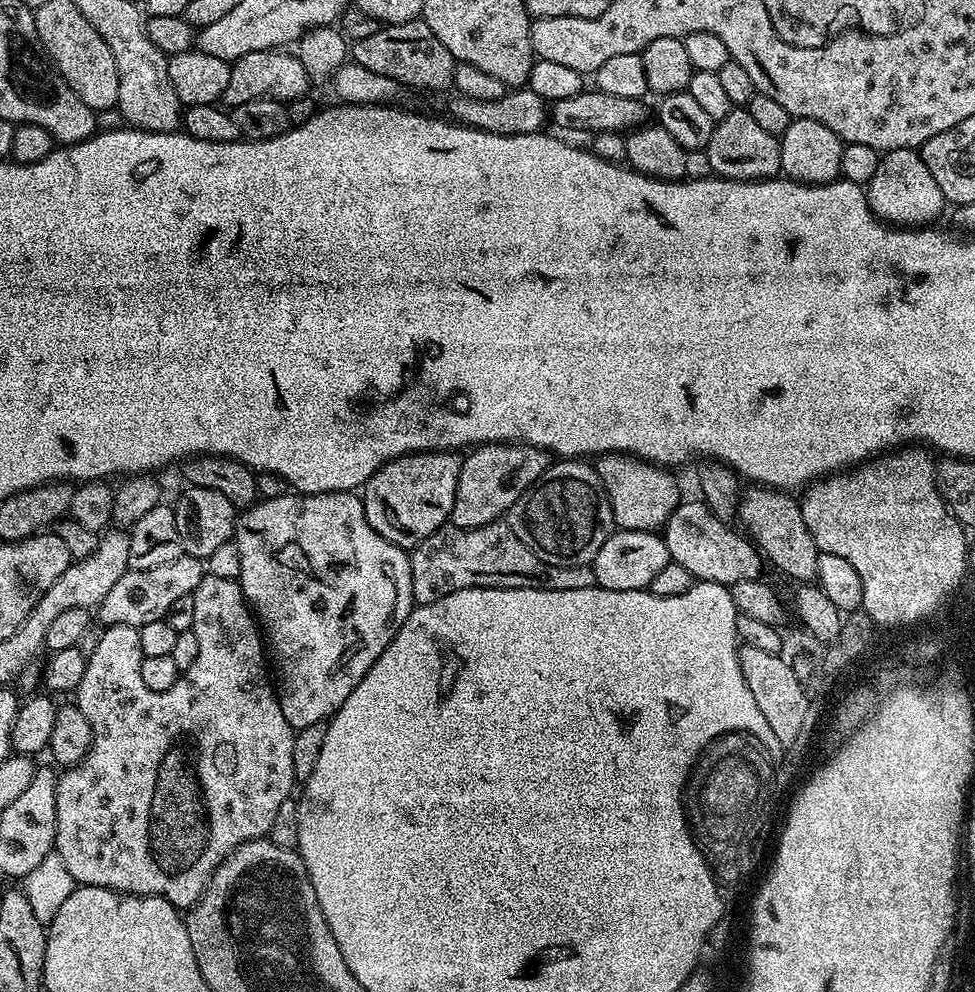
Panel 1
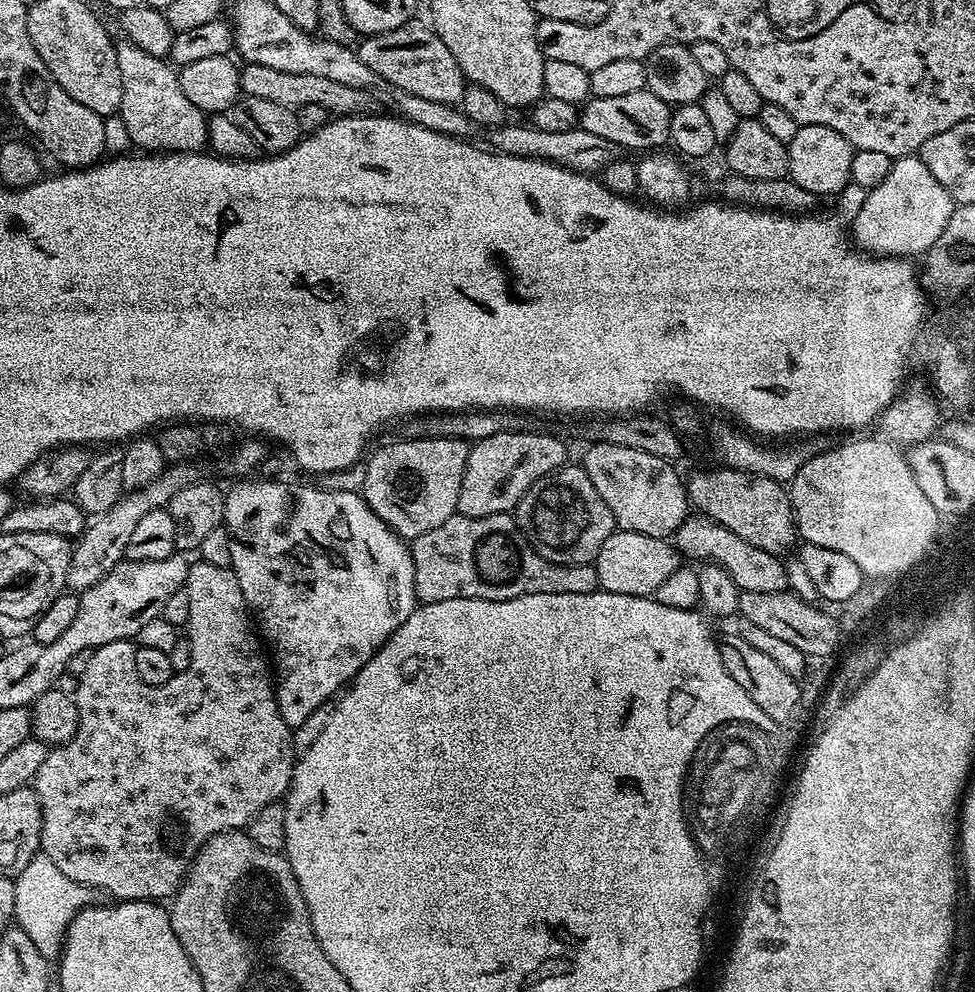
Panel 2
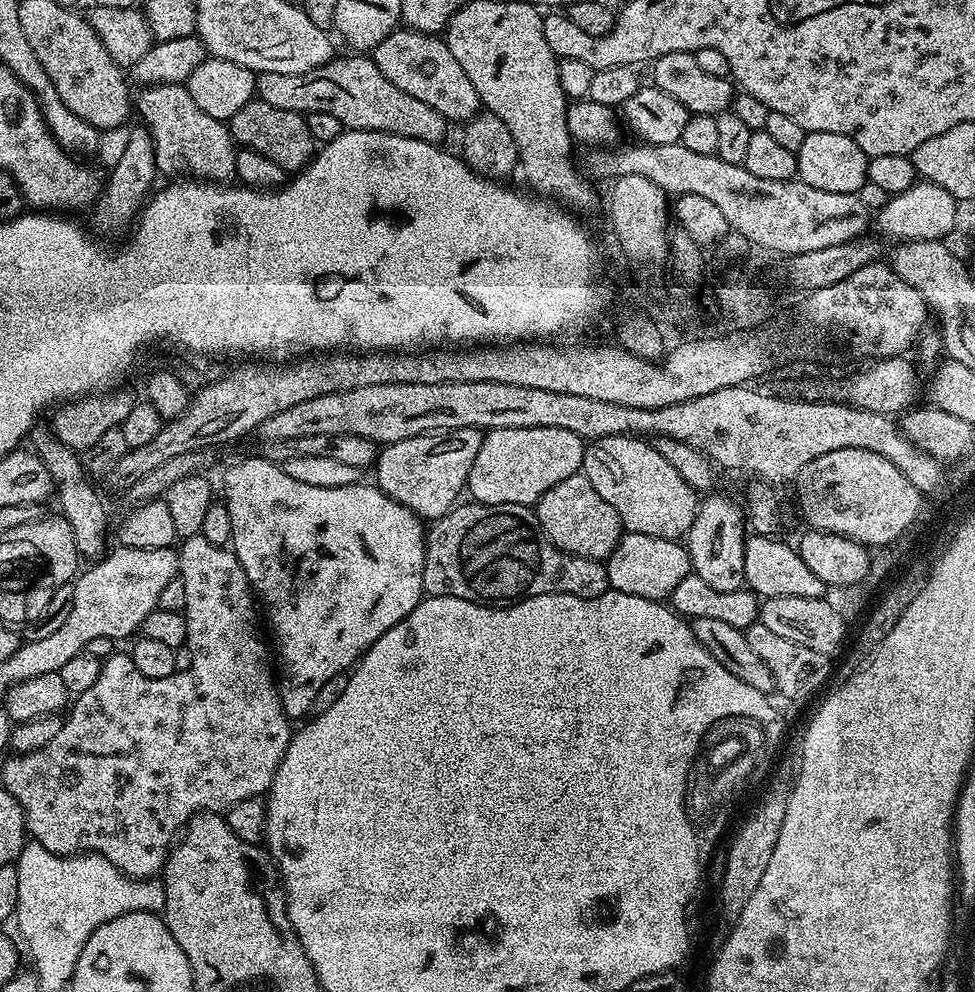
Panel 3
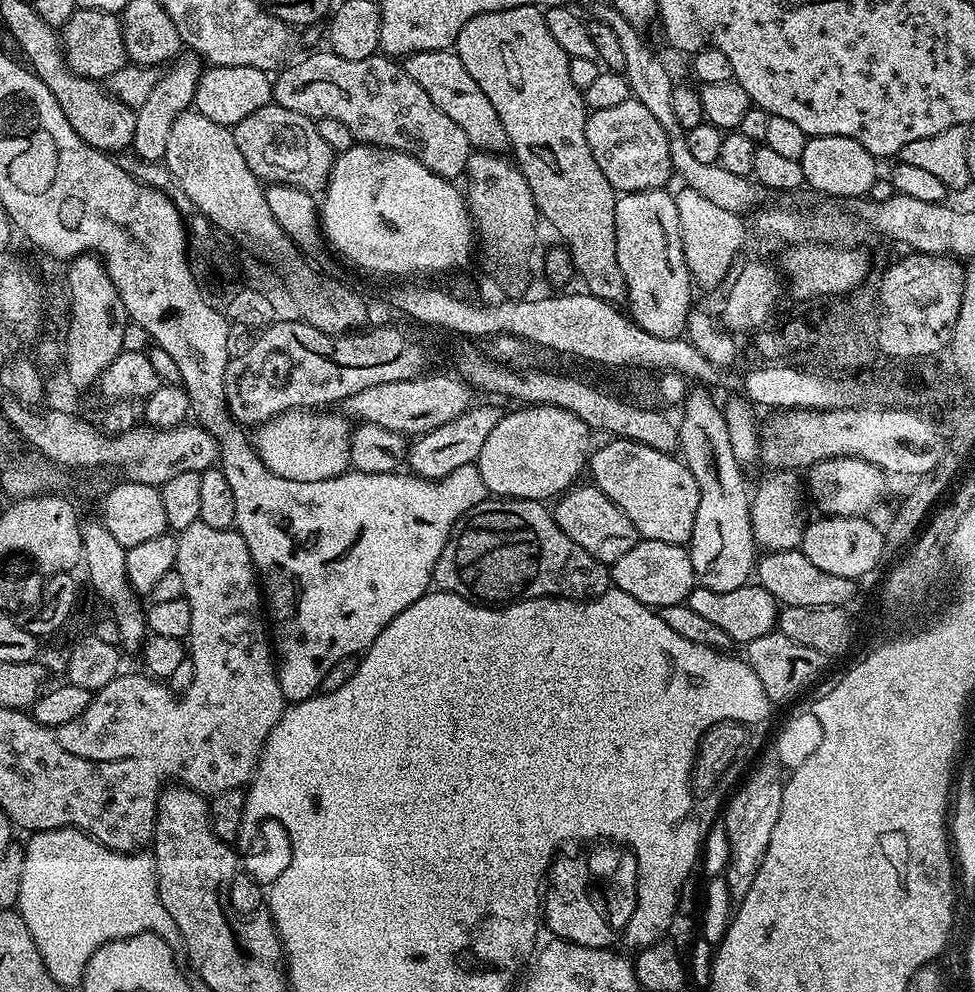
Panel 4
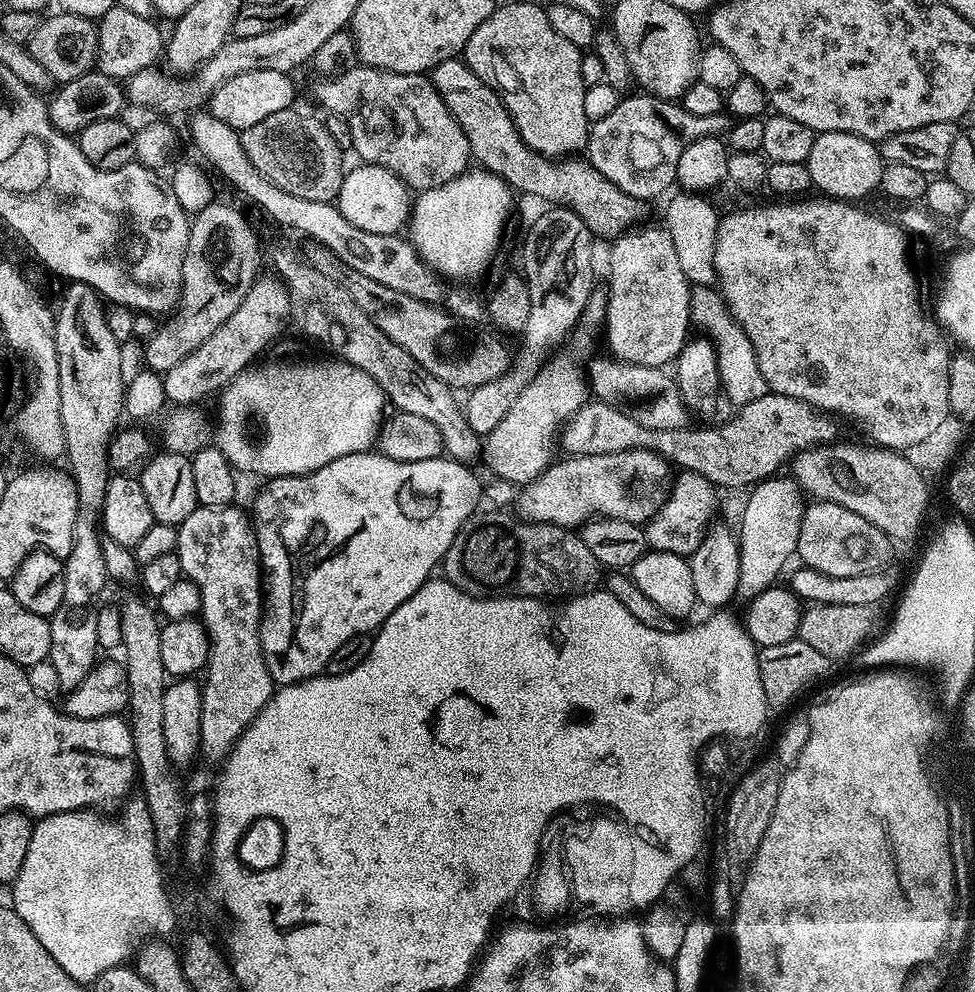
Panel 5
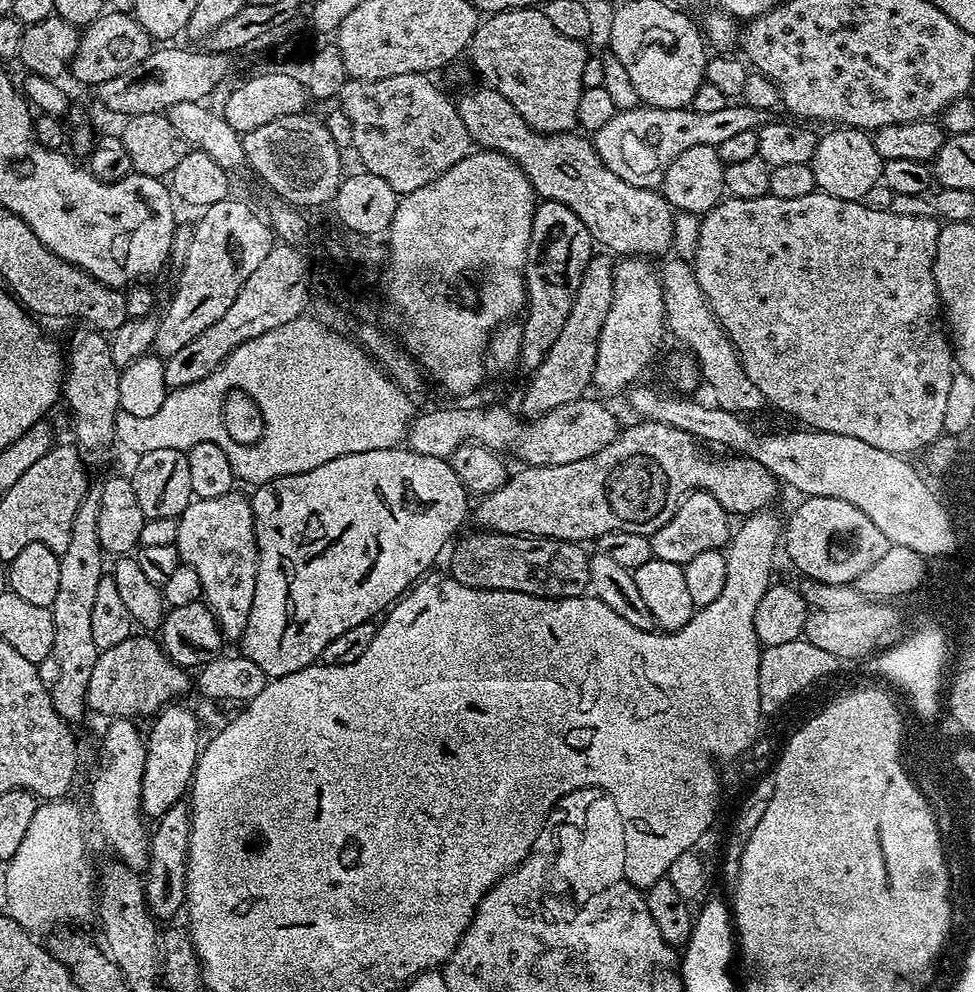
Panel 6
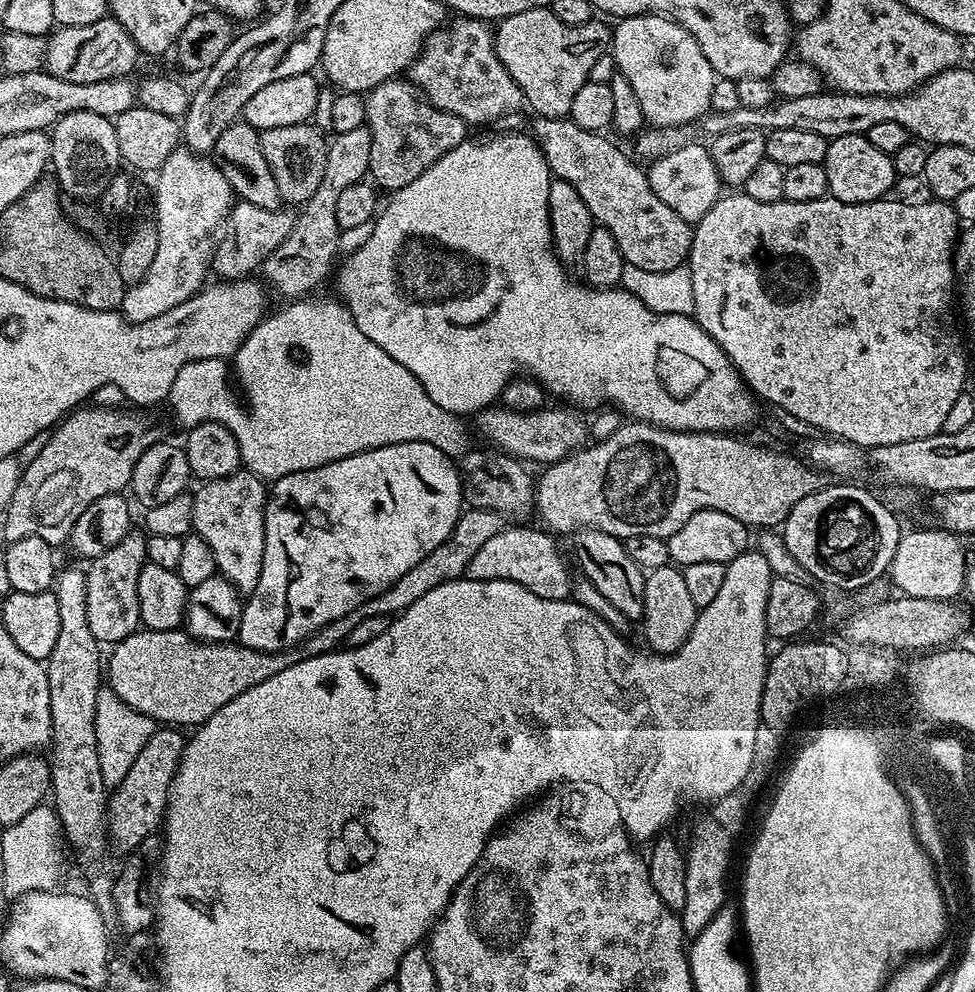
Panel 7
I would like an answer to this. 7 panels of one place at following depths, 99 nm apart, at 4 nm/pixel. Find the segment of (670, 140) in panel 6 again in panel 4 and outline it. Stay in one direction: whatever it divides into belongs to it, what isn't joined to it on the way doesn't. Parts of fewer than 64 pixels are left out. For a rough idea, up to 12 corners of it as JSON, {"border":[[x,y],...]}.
{"border":[[634,99],[588,112],[586,142],[620,194],[673,179],[668,137]]}

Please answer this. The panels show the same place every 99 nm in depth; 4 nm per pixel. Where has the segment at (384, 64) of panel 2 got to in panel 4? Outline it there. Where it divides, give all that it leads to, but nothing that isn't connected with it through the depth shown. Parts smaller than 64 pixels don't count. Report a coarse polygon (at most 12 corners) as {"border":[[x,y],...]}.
{"border":[[455,51],[403,57],[406,74],[465,132],[473,149],[508,148],[490,106]]}

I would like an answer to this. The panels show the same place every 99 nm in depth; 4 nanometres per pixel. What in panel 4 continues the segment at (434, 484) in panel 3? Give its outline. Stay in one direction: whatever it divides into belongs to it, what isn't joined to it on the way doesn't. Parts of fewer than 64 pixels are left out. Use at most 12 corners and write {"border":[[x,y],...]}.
{"border":[[479,404],[423,433],[407,467],[440,480],[475,464],[501,409]]}

